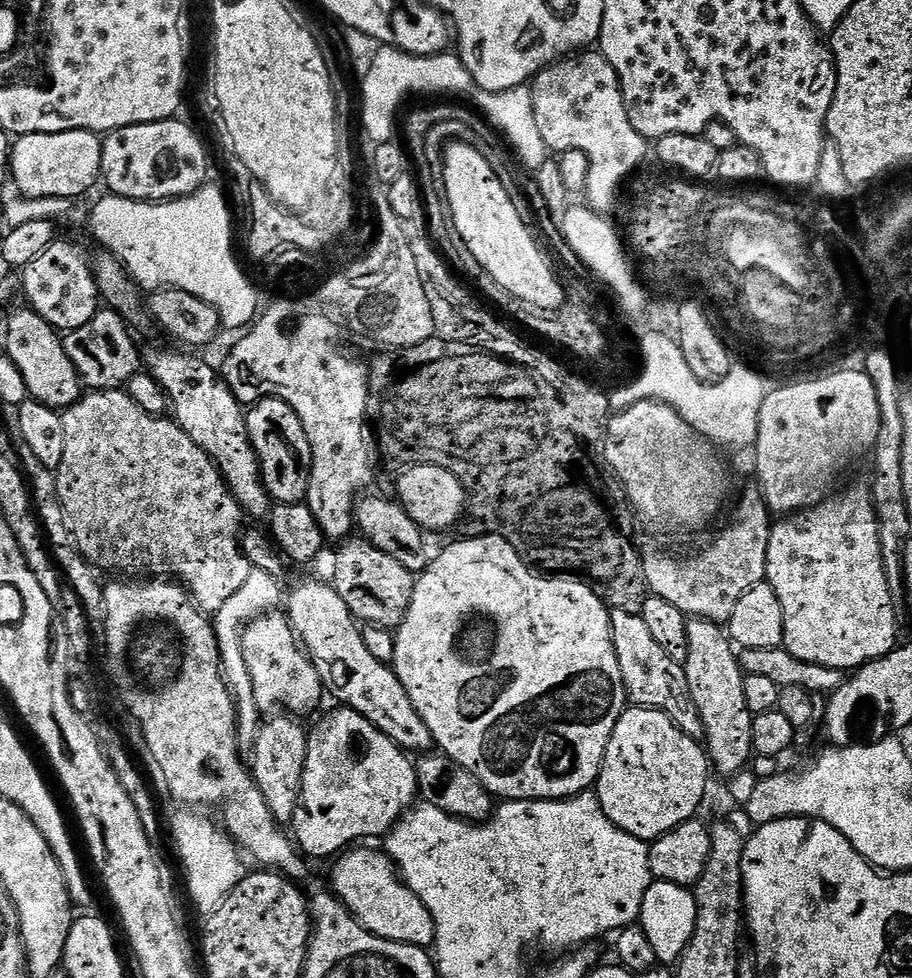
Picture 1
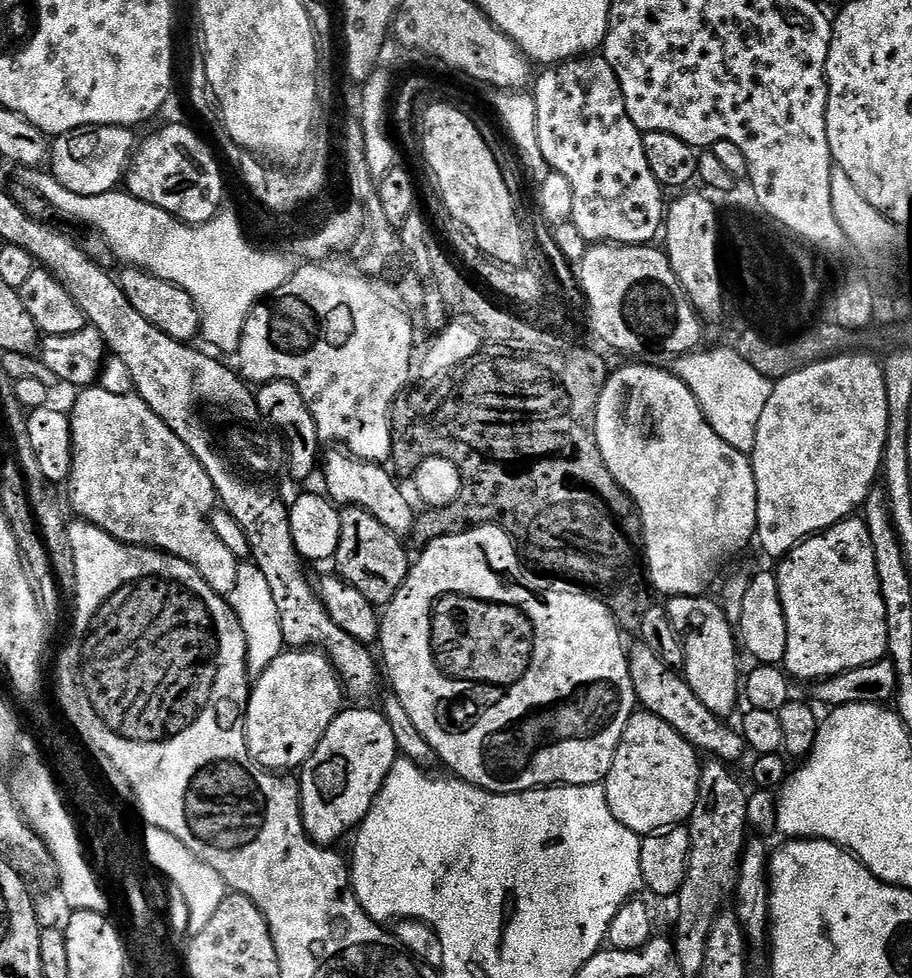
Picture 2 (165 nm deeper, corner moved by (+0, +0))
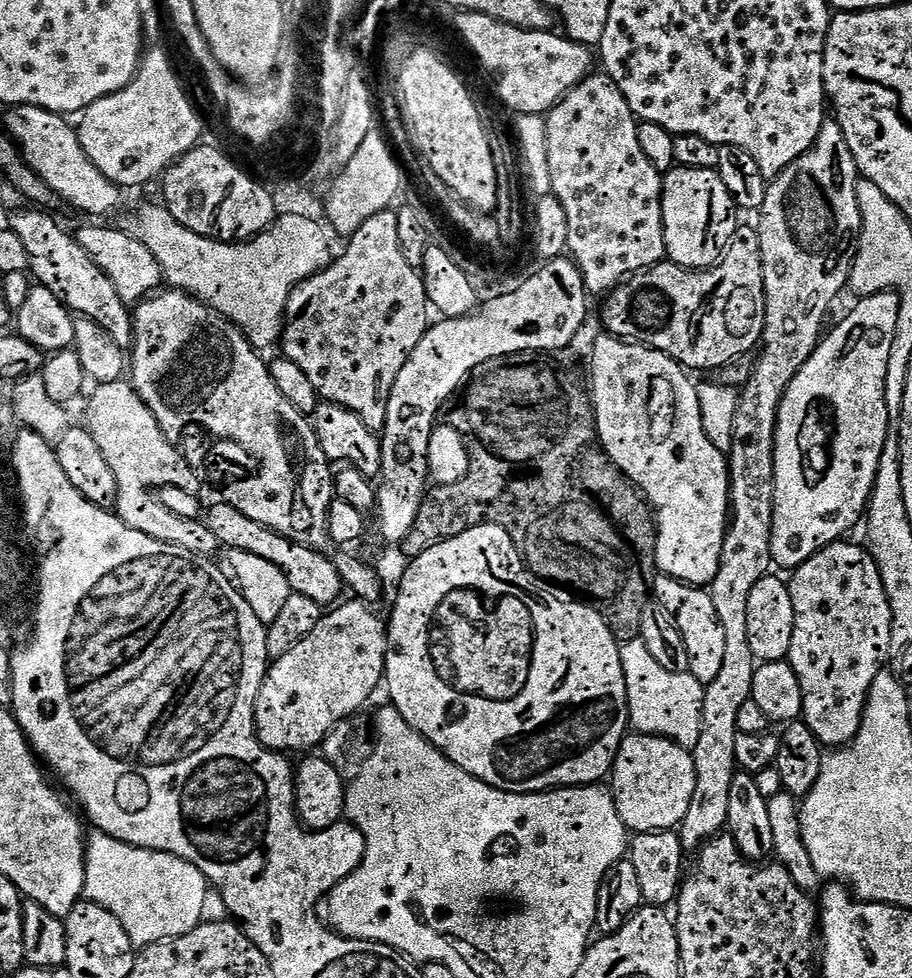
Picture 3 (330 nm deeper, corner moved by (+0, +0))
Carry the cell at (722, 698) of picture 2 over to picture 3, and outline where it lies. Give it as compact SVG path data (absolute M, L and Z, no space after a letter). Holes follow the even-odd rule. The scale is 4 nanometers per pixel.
M663 574L654 580L655 603L666 606L666 610L675 612L678 630L682 630L682 638L686 638L686 650L690 654L688 671L698 682L707 686L718 678L722 671L722 662L726 659L726 630L722 630L722 622L718 622L718 614L714 610L711 591L695 588L693 584L684 584Z

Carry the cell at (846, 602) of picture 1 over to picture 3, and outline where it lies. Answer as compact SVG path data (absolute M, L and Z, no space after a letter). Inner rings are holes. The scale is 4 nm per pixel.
M851 539L835 540L802 562L787 581L794 602L794 638L790 638L788 663L798 674L802 686L803 723L814 730L824 746L847 746L858 734L864 717L864 703L876 676L881 675L884 659L894 648L892 643L892 611L882 586L882 574L863 543L851 544Z

